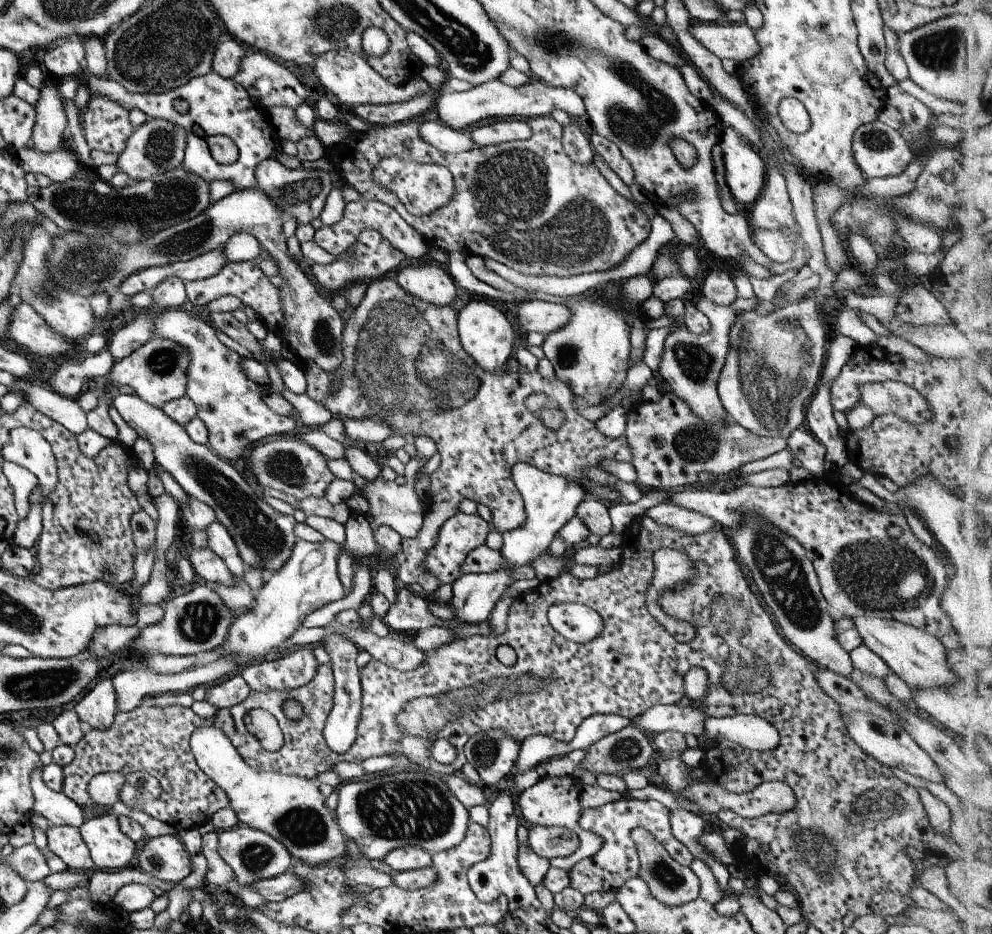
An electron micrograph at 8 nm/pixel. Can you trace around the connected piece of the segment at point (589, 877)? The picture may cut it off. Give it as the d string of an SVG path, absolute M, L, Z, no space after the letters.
M624 795L620 800L603 804L599 808L585 808L580 814L579 827L601 836L599 851L577 862L568 872L570 888L577 890L583 897L593 892L617 891L628 879L637 877L638 856L629 834L633 828L645 828L678 864L688 867L694 860L693 854L671 834L669 810L655 800L637 800Z

